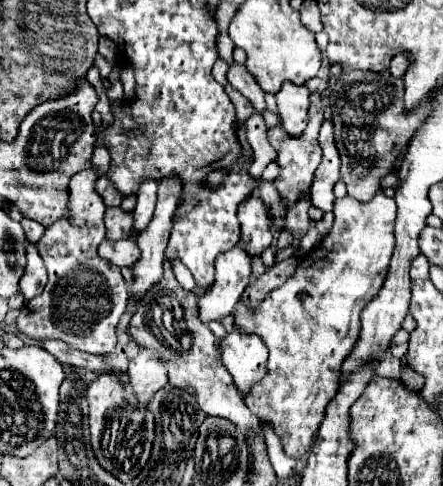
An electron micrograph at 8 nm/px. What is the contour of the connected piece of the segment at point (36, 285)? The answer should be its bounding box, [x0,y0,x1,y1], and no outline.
[20,243,46,301]

